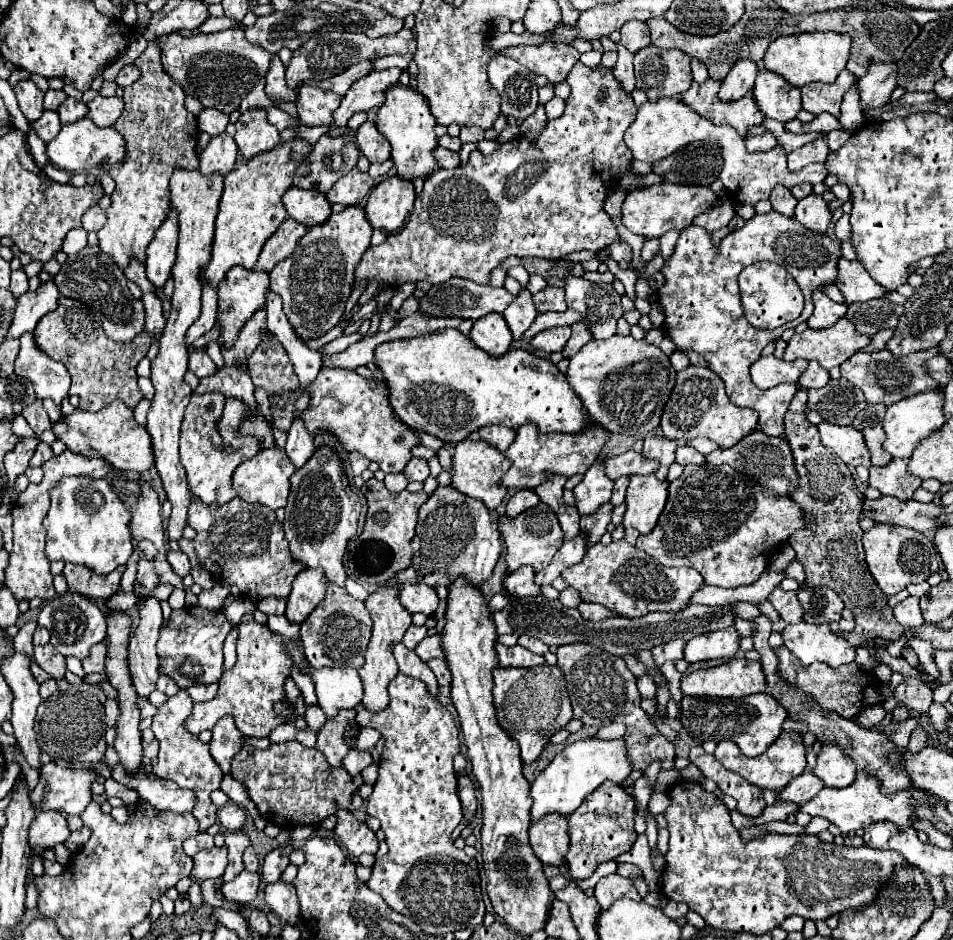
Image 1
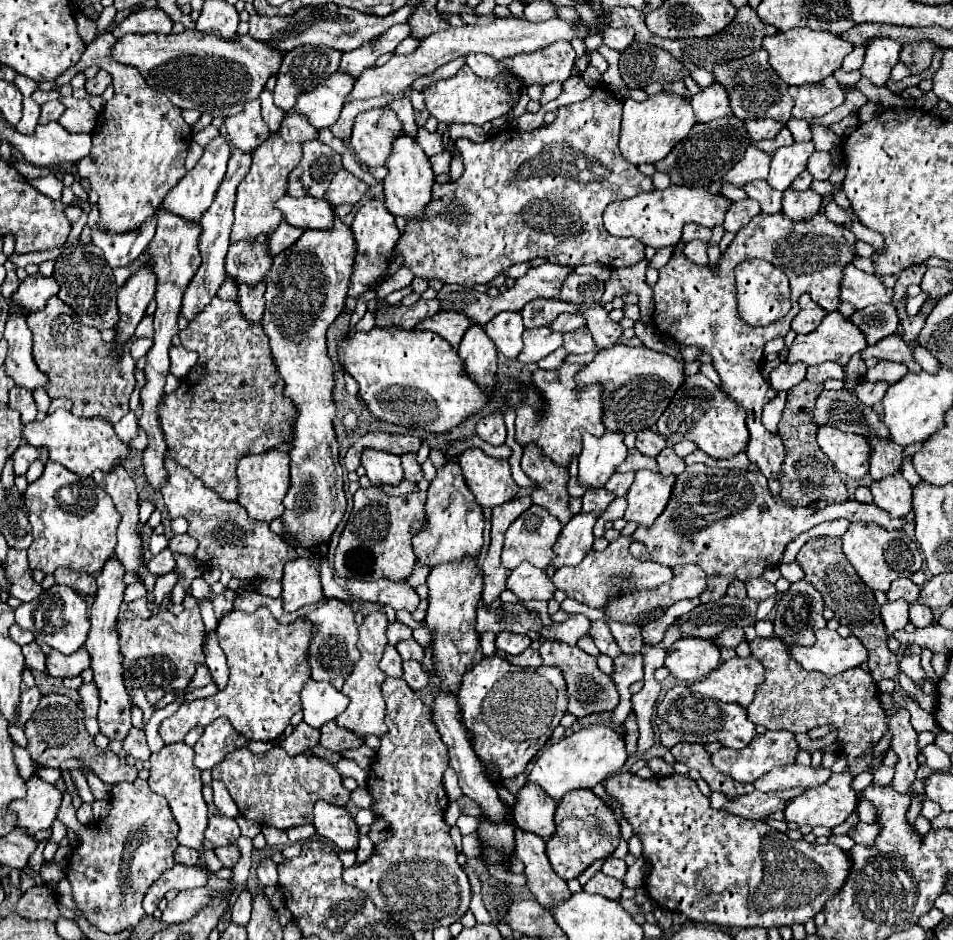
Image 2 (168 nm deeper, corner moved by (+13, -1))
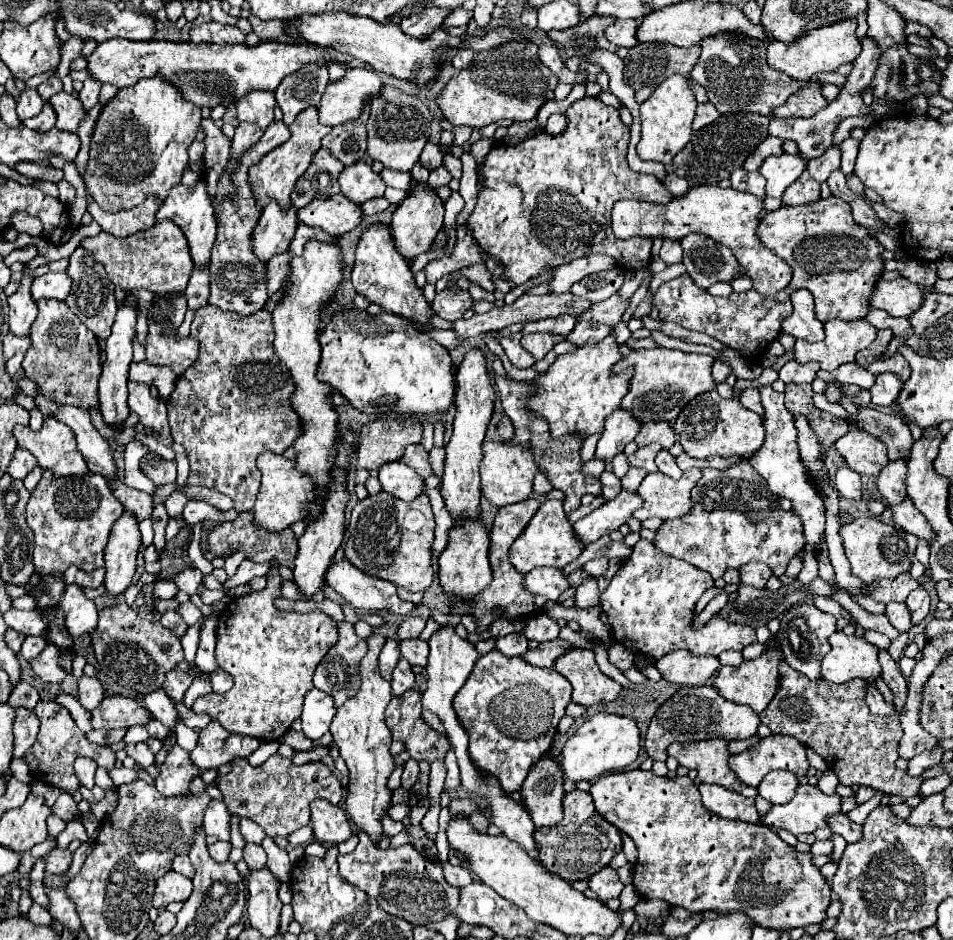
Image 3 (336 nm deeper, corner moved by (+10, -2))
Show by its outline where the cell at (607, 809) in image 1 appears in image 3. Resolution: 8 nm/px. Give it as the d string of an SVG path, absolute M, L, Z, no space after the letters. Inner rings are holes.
M574 789L564 795L562 807L564 807L562 823L552 829L536 829L534 841L538 841L538 863L546 871L572 883L588 879L596 871L606 867L612 861L612 857L622 849L622 839L620 831L612 823L608 823L602 815L596 813L590 793Z

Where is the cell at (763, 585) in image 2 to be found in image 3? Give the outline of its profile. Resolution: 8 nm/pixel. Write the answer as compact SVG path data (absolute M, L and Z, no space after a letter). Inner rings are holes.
M746 563L746 565L742 565L742 569L738 571L740 573L740 581L744 583L744 585L752 585L752 587L756 587L756 589L764 589L764 585L766 585L766 581L770 579L770 569L768 569L768 565L762 565L762 563Z

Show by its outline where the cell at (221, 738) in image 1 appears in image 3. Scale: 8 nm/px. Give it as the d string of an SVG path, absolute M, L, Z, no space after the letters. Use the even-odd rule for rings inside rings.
M210 721L210 725L200 731L198 745L190 757L200 769L218 769L236 757L248 757L258 745L260 741L256 741L256 737L230 733L218 721Z

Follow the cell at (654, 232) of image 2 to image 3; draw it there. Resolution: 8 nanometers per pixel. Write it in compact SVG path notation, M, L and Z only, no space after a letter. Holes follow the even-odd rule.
M702 185L690 189L684 197L674 197L668 205L654 205L644 201L618 201L612 209L612 229L616 237L670 237L682 239L688 233L702 233L718 243L730 247L738 261L746 267L746 275L754 281L754 291L762 295L774 295L784 289L792 279L792 269L776 253L766 249L756 231L758 221L764 215L764 199L758 199L750 193L722 189L718 185Z

